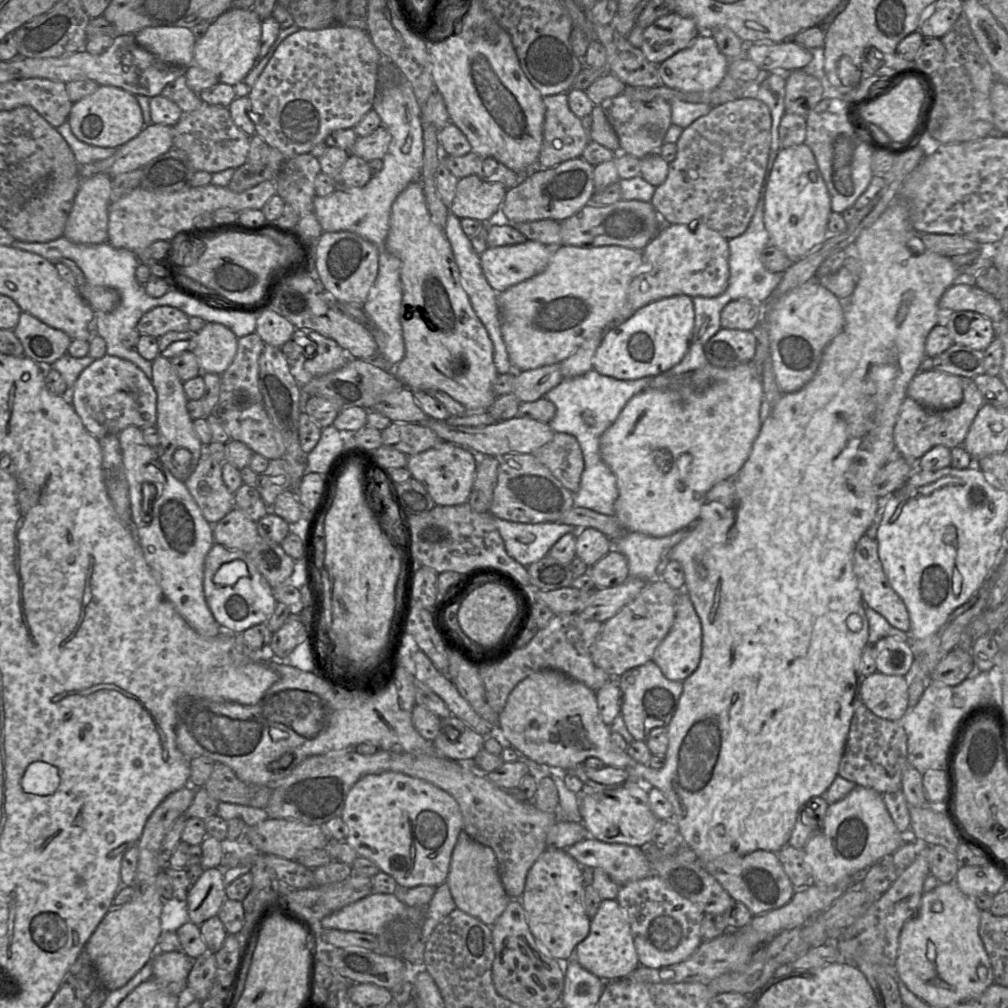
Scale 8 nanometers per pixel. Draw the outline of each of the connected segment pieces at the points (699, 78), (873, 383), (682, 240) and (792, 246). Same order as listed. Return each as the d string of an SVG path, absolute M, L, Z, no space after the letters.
M701 32L688 47L659 64L658 72L662 85L666 87L684 92L707 92L720 85L730 62L721 53L714 38L709 33Z
M898 196L880 215L880 217L868 228L863 230L859 237L856 239L854 244L843 249L847 255L855 255L855 257L860 261L861 264L861 273L858 281L856 282L855 289L853 293L847 298L843 299L843 310L844 310L844 327L842 331L832 339L832 341L825 347L820 364L815 372L813 378L800 390L793 393L783 393L776 404L772 407L769 416L761 422L761 427L758 436L756 437L750 455L742 468L739 470L737 475L732 478L734 488L727 489L727 486L721 490L720 498L716 501L705 502L700 510L699 517L696 524L688 529L687 535L676 544L668 553L667 559L676 560L679 562L683 568L684 572L684 591L690 598L693 607L700 619L701 623L701 658L698 667L696 670L682 681L683 688L677 708L675 713L667 727L668 733L668 749L665 754L665 765L661 769L653 769L647 764L641 764L635 761L631 756L629 756L626 751L615 751L610 741L610 726L607 726L600 717L595 692L585 686L583 683L576 681L566 675L565 673L554 670L554 669L543 669L537 672L532 673L522 681L520 681L516 687L511 691L506 701L506 704L499 713L498 723L496 728L496 734L498 734L502 740L512 748L514 748L520 755L528 758L534 762L537 766L547 767L548 769L554 769L559 771L568 771L574 768L577 765L581 765L587 758L595 757L600 759L605 766L611 766L615 768L620 768L628 772L632 780L637 780L647 787L658 788L662 793L667 797L670 803L673 806L673 820L678 826L679 829L679 841L691 848L699 858L700 862L709 862L717 859L718 857L725 855L727 853L736 853L739 855L749 854L755 850L766 850L778 853L783 847L788 845L791 833L796 823L797 813L799 808L804 805L809 799L816 796L823 796L829 786L832 784L836 776L838 776L838 769L840 760L843 756L844 749L846 746L846 741L848 738L850 723L854 715L855 709L860 703L860 687L863 679L861 673L861 656L864 648L868 645L868 636L869 636L869 622L864 611L864 600L862 593L859 590L858 582L856 575L853 570L853 557L854 549L856 543L861 538L870 525L875 521L876 518L880 515L881 512L881 501L877 497L873 489L873 480L877 472L895 455L896 445L893 437L894 426L897 420L897 415L899 413L902 402L907 397L907 387L912 380L912 378L919 372L919 366L923 359L926 357L925 352L925 343L929 332L939 324L939 300L944 294L944 292L952 286L957 280L960 279L960 272L953 263L951 257L946 257L939 255L931 251L924 251L921 254L914 253L908 246L908 241L911 237L918 235L917 232L911 223L910 213L908 203L905 199Z
M703 223L664 224L641 252L641 266L629 284L626 299L612 327L651 302L676 295L716 297L728 286L728 240Z
M802 143L778 150L764 201L764 225L770 243L784 252L793 262L805 257L814 246L823 243L829 236L827 224L831 212L830 194L811 149Z

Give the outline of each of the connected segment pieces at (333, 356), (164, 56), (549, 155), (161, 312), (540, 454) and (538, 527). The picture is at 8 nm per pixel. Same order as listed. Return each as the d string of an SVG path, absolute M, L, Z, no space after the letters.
M302 329L317 345L314 356L292 363L292 375L301 387L312 378L322 376L342 368L350 359L347 351L335 340L325 337L312 329Z
M146 27L133 34L136 42L162 61L183 67L194 64L195 38L186 27Z
M567 93L543 97L543 103L545 118L538 169L547 169L581 157L590 141L581 119L569 107Z
M157 306L146 312L139 320L136 329L140 334L160 338L170 331L189 330L189 316L178 308Z
M555 432L553 438L533 454L572 494L579 490L584 458L574 436Z
M498 517L494 522L507 554L525 567L545 557L563 535L577 531L562 522L519 523Z

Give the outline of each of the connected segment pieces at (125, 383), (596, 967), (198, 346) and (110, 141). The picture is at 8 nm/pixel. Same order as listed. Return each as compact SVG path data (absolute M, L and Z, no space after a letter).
M106 354L79 375L69 398L86 430L97 439L118 435L128 426L141 429L157 424L157 393L145 373L131 361Z
M616 899L601 901L596 915L591 919L589 934L576 946L573 958L583 968L604 981L625 978L640 966L627 915Z
M208 322L196 335L190 349L202 373L222 375L237 352L238 338L226 326Z
M99 86L91 95L73 103L67 121L80 141L99 147L120 147L144 128L142 110L136 96L113 86Z

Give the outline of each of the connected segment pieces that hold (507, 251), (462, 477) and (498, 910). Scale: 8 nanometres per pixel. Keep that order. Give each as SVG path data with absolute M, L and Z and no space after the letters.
M527 239L520 244L487 247L480 260L488 283L501 293L542 272L551 255L545 244Z
M441 442L434 448L408 456L406 468L425 487L436 505L454 506L467 503L478 463L470 450L453 443Z
M461 831L451 855L446 883L456 908L492 927L511 900L500 880L494 851Z

